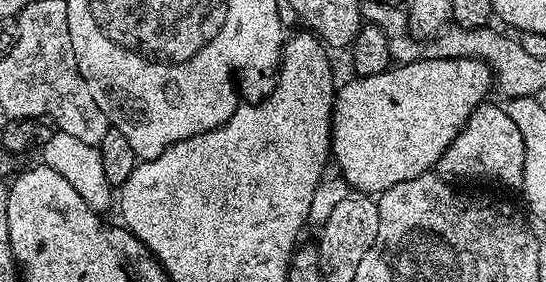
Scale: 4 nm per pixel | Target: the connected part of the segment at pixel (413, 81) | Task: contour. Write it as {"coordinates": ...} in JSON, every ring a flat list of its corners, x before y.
{"coordinates":[[420,56,415,62,404,62,392,65,377,75,365,75,363,77,352,77,352,82,347,82,338,87,335,96,335,111,331,113,331,153,333,162,339,165,338,173,343,177,352,191,362,192,368,196,378,196,384,190,393,188,393,184,401,184,405,180,413,180,417,176,428,173,432,168,438,167,439,157,449,148,451,141,459,135,463,125,469,120,469,116,476,108,484,105,486,96,493,90,493,79,491,70,483,62,475,58,432,58]]}

